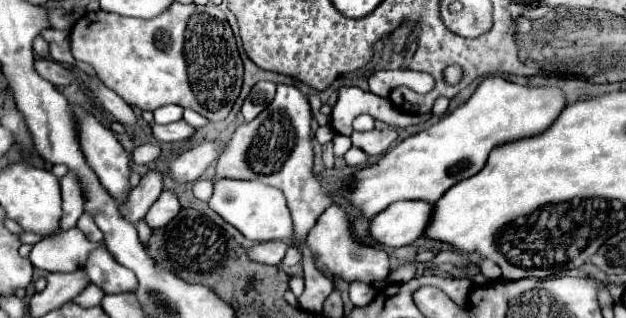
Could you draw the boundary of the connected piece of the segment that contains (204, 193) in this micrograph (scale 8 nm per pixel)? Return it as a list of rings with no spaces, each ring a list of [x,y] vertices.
[[[199,179],[193,186],[193,194],[196,198],[202,201],[208,201],[212,195],[213,184],[210,180]]]

